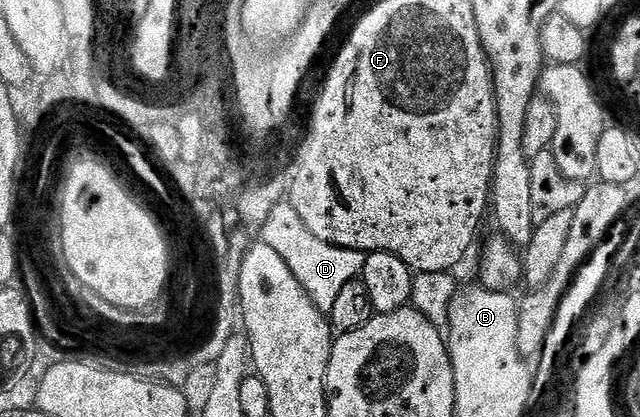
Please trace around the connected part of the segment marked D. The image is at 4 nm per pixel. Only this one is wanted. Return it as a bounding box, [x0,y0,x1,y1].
[262,203,365,315]

